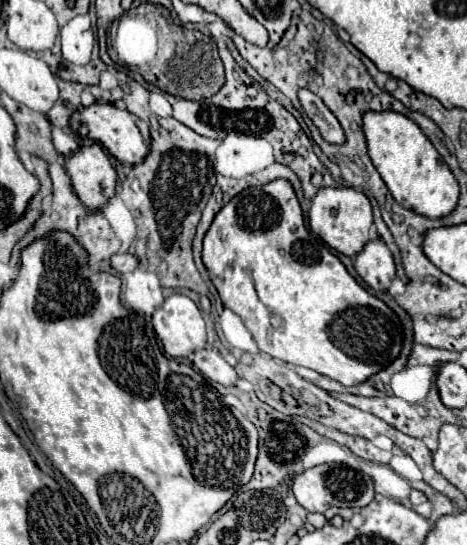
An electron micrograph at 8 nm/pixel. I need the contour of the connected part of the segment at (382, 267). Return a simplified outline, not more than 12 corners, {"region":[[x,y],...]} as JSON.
{"region":[[381,238],[355,258],[355,270],[375,292],[387,292],[395,262]]}

